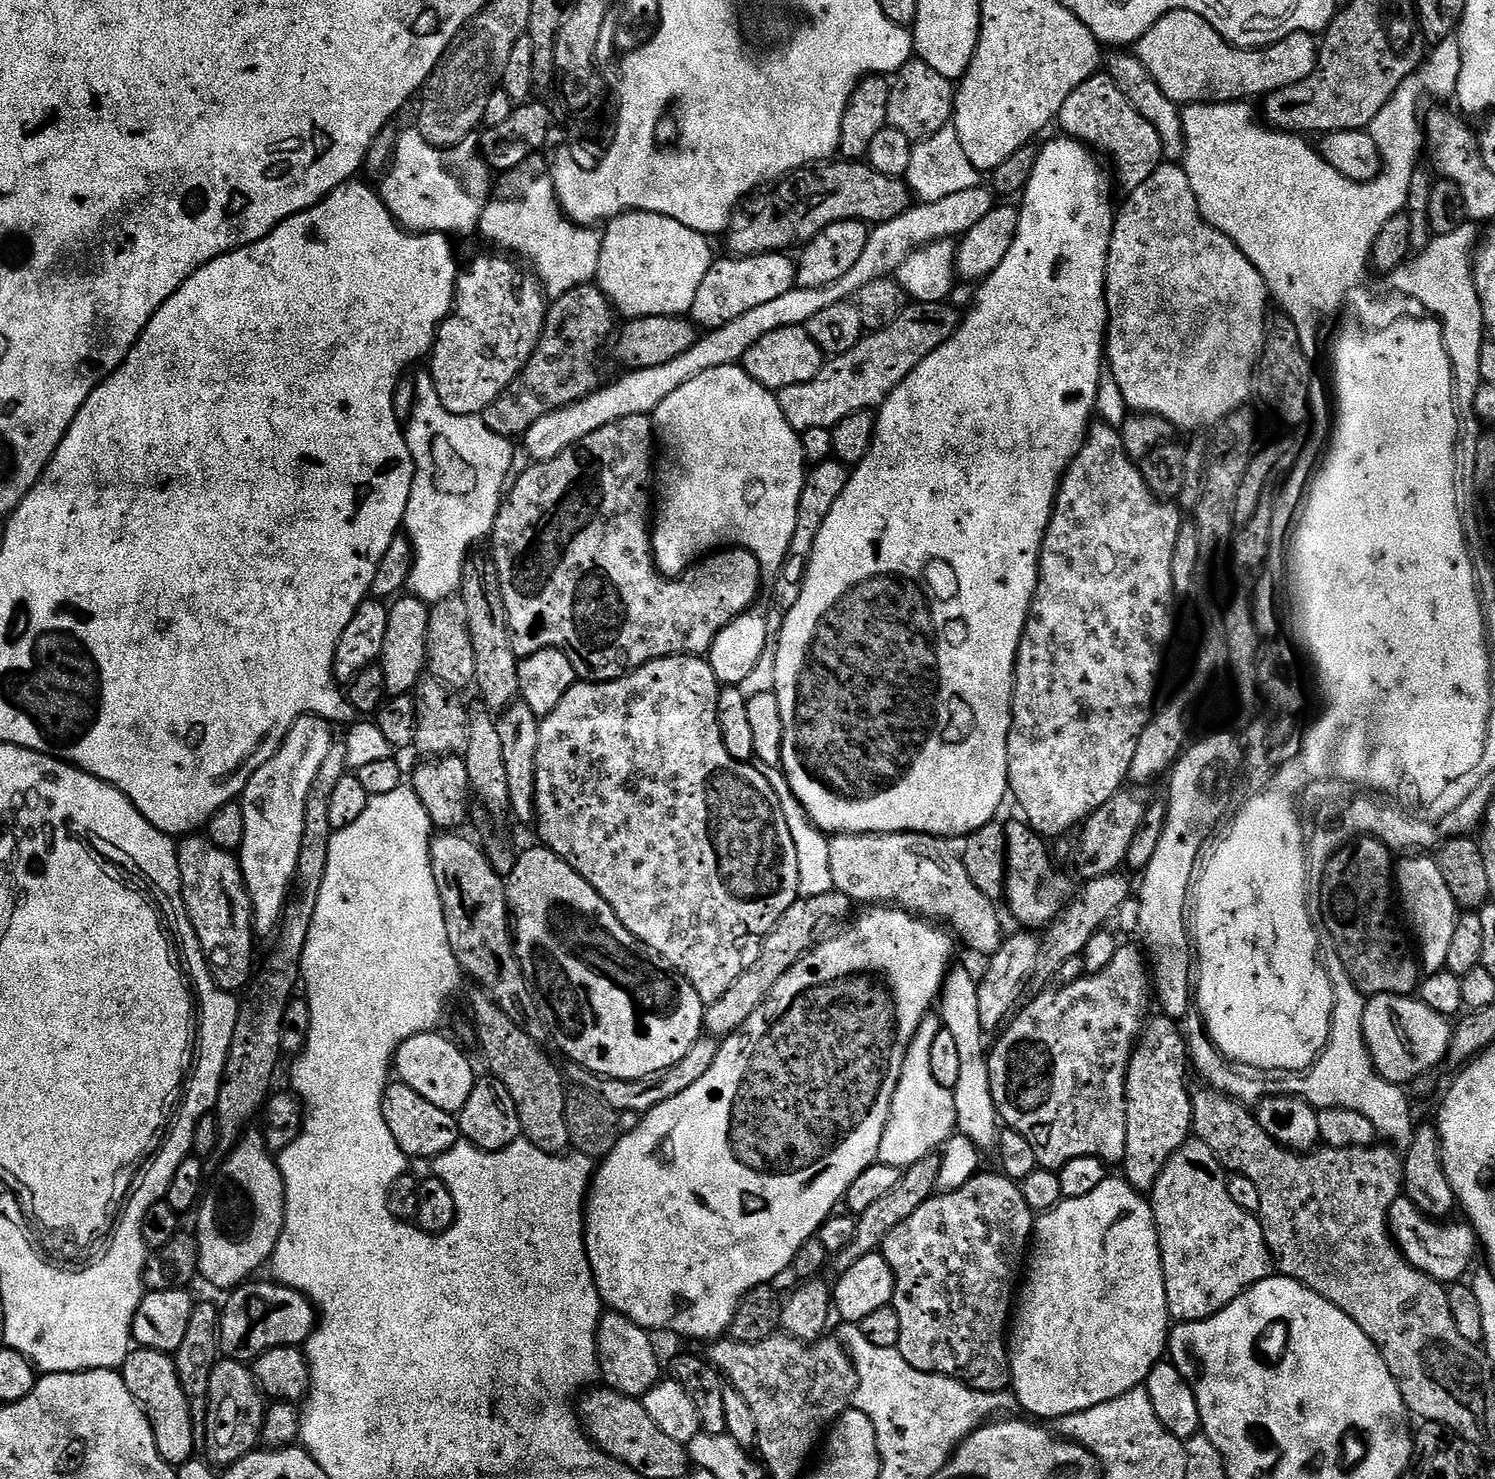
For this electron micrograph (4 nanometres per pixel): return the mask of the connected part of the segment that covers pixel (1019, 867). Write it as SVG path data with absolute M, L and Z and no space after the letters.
M1027 823L1008 824L1004 829L1006 834L1006 850L1008 851L1008 877L1006 878L1006 905L1012 911L1014 919L1020 923L1019 927L1024 930L1036 930L1032 928L1047 929L1053 920L1063 911L1065 905L1069 903L1070 897L1073 895L1072 884L1064 876L1059 876L1052 869L1052 860L1048 857L1048 848L1045 837L1039 836L1035 830L1028 827Z

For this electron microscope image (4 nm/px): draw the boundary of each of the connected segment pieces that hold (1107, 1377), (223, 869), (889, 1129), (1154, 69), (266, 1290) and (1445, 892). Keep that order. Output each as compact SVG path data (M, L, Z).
M1109 1178L1090 1194L1082 1198L1063 1199L1048 1212L1035 1217L1030 1251L1026 1257L1027 1271L1023 1273L1018 1288L1018 1299L1014 1304L1014 1315L1010 1320L1010 1331L1006 1336L1008 1346L1008 1369L1012 1375L1010 1391L1016 1397L1017 1405L1028 1410L1027 1415L1040 1422L1055 1422L1063 1416L1090 1410L1090 1406L1102 1406L1114 1398L1122 1398L1130 1390L1141 1387L1147 1381L1150 1370L1161 1363L1166 1356L1166 1345L1170 1331L1170 1317L1166 1302L1166 1282L1164 1267L1160 1257L1160 1232L1156 1229L1156 1219L1151 1203L1123 1178Z
M200 834L181 839L176 857L184 909L204 952L204 959L208 961L214 982L224 992L243 993L254 979L254 925L250 894L244 885L239 859L233 853L214 846Z
M929 1014L924 1017L916 1031L916 1037L910 1042L906 1062L902 1062L902 1074L894 1090L886 1130L882 1134L878 1157L881 1164L905 1170L933 1155L957 1131L956 1097L953 1089L938 1086L938 1081L934 1079L934 1070L930 1066L930 1050L941 1027L939 1015Z
M1190 10L1167 12L1161 20L1154 22L1150 30L1134 45L1135 56L1144 63L1146 70L1158 82L1162 94L1174 103L1187 106L1189 104L1231 104L1248 102L1257 96L1269 96L1274 90L1282 90L1286 86L1294 86L1294 82L1302 82L1316 69L1318 59L1318 40L1311 32L1295 32L1280 40L1277 44L1269 44L1266 48L1236 48L1206 18L1194 14Z
M245 1282L231 1293L232 1296L225 1304L222 1304L220 1314L220 1350L227 1359L251 1362L257 1360L266 1350L275 1348L295 1348L307 1345L312 1332L318 1327L318 1313L312 1305L298 1290L288 1288L279 1282L272 1284L252 1284L256 1282Z
M1412 854L1409 860L1395 865L1394 888L1398 893L1398 904L1404 907L1412 928L1416 931L1415 943L1418 945L1418 959L1420 967L1425 973L1443 972L1446 969L1446 953L1450 950L1450 941L1454 934L1454 926L1458 919L1458 909L1454 902L1454 894L1450 894L1450 886L1446 886L1446 878L1442 878L1442 870L1435 859L1428 854Z

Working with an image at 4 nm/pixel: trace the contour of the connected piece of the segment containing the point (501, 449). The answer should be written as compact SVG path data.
M431 371L415 373L414 379L416 401L413 404L412 416L406 421L406 435L416 469L410 490L410 502L404 515L403 531L412 544L414 557L408 588L411 595L431 606L459 593L464 561L468 559L475 549L472 547L479 540L487 541L492 535L492 527L496 515L500 513L502 497L509 483L508 471L512 468L513 441L509 437L494 434L480 416L450 414L450 410L446 410L438 398Z

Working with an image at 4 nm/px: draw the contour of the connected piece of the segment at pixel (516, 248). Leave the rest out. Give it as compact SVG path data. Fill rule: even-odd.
M533 158L495 181L494 195L482 210L478 236L489 240L496 247L493 249L501 253L528 260L527 267L539 280L545 297L555 298L566 294L566 290L574 290L574 286L595 281L604 241L596 230L592 226L577 226L565 217L545 161Z

